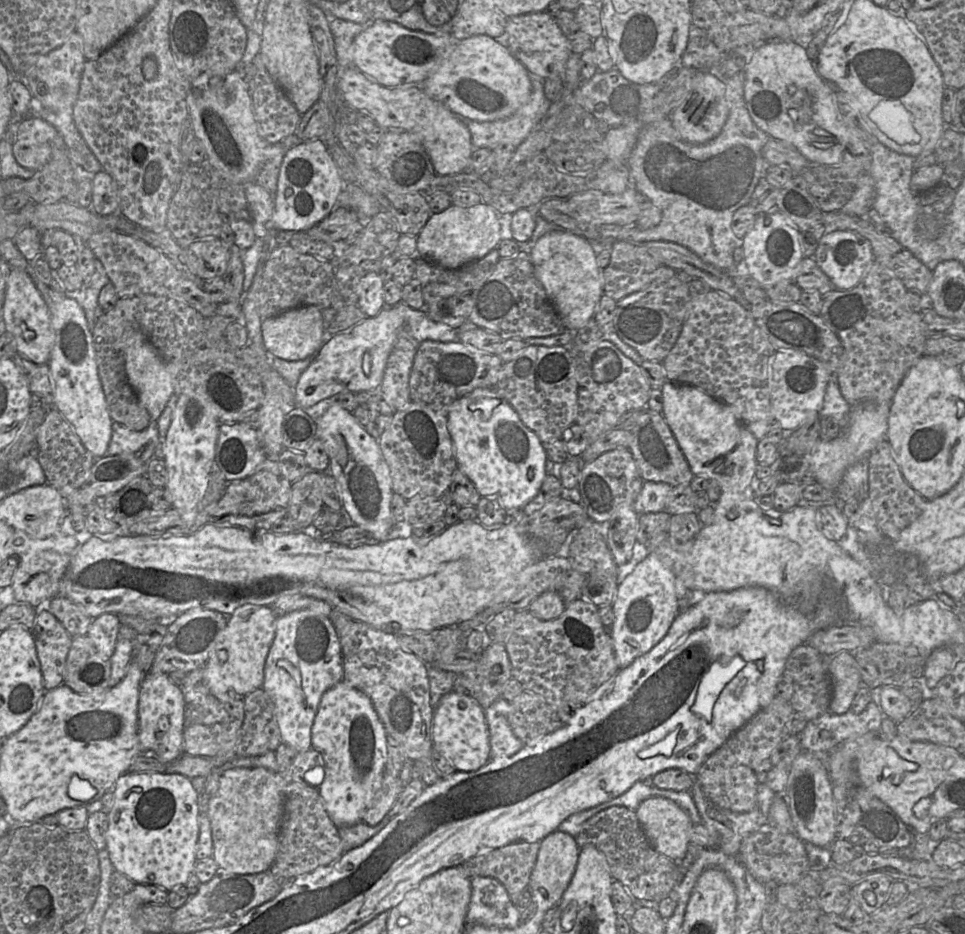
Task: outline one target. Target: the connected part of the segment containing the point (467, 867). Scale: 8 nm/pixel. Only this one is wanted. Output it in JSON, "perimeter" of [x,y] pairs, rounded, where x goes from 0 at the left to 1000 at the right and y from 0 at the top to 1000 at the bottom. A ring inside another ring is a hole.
{"perimeter":[[[560,901],[528,903],[487,919],[478,925],[478,929],[486,939],[503,938],[516,942],[534,969],[541,953],[548,950],[559,908]]]}

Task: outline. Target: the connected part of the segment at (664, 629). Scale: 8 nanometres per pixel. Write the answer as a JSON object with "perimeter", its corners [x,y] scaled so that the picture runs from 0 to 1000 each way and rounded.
{"perimeter":[[[669,590],[668,596],[657,610],[640,625],[634,647],[636,667],[633,684],[641,716],[650,714],[670,699],[691,679],[705,655],[699,621],[699,615],[684,596],[676,590]]]}

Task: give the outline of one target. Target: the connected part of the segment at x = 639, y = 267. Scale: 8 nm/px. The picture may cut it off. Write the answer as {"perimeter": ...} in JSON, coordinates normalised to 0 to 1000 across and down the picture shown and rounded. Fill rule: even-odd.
{"perimeter":[[[637,258],[632,282],[624,289],[626,314],[640,323],[668,309],[685,285],[667,264]]]}

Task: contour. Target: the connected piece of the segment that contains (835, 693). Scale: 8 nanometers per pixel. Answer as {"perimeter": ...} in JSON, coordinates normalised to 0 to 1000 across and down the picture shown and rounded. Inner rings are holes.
{"perimeter":[[[872,698],[858,703],[858,718],[862,728],[861,763],[875,764],[894,732],[884,698]]]}

